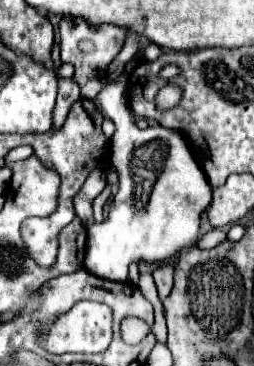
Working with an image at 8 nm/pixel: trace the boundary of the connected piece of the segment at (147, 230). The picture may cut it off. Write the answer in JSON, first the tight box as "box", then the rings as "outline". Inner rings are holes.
{"box":[84,82,212,282],"outline":[[[108,82],[104,90],[98,94],[98,100],[102,104],[102,112],[112,118],[116,124],[116,134],[110,140],[110,162],[118,170],[120,176],[120,188],[114,196],[114,202],[110,206],[110,214],[104,222],[92,224],[88,228],[88,248],[86,248],[86,260],[84,266],[90,274],[114,280],[114,282],[126,282],[128,278],[128,266],[130,262],[162,262],[172,256],[176,256],[182,248],[194,246],[198,238],[200,228],[200,214],[208,208],[212,200],[212,188],[208,184],[208,178],[202,170],[202,166],[196,162],[194,154],[190,152],[188,140],[178,130],[140,130],[136,124],[132,124],[132,112],[126,97],[126,82]],[[144,178],[158,178],[148,202],[142,208],[136,208],[136,186],[144,182]]]}

